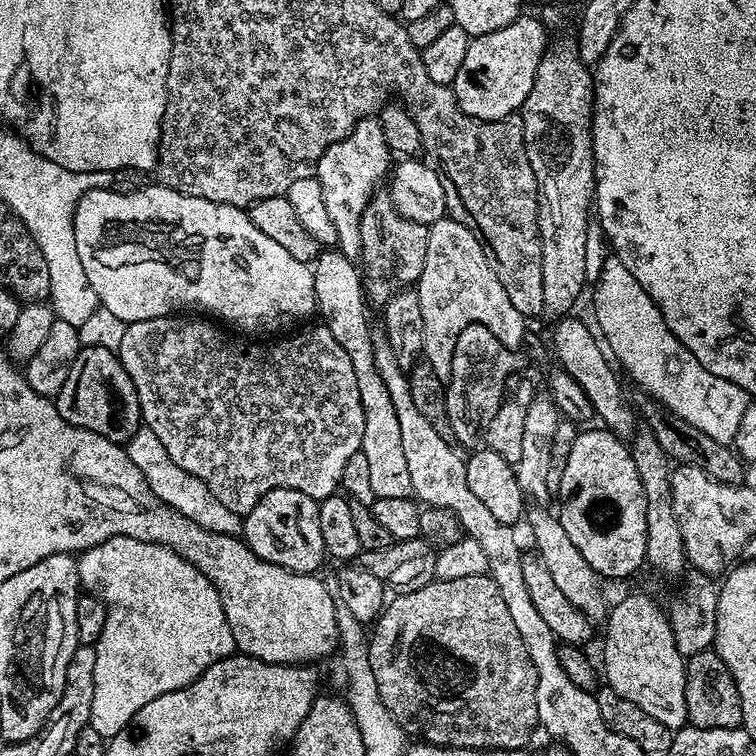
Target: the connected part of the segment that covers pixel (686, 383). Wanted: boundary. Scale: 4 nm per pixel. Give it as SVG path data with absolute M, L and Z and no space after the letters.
M608 254L600 268L596 289L592 292L592 312L596 315L595 327L611 359L628 371L640 389L653 396L665 410L678 414L682 422L702 430L702 434L710 434L710 438L723 444L735 441L750 403L748 393L734 386L734 382L710 374L710 370L686 350L670 326L666 326L650 294L638 286L638 278L634 278L614 254Z

